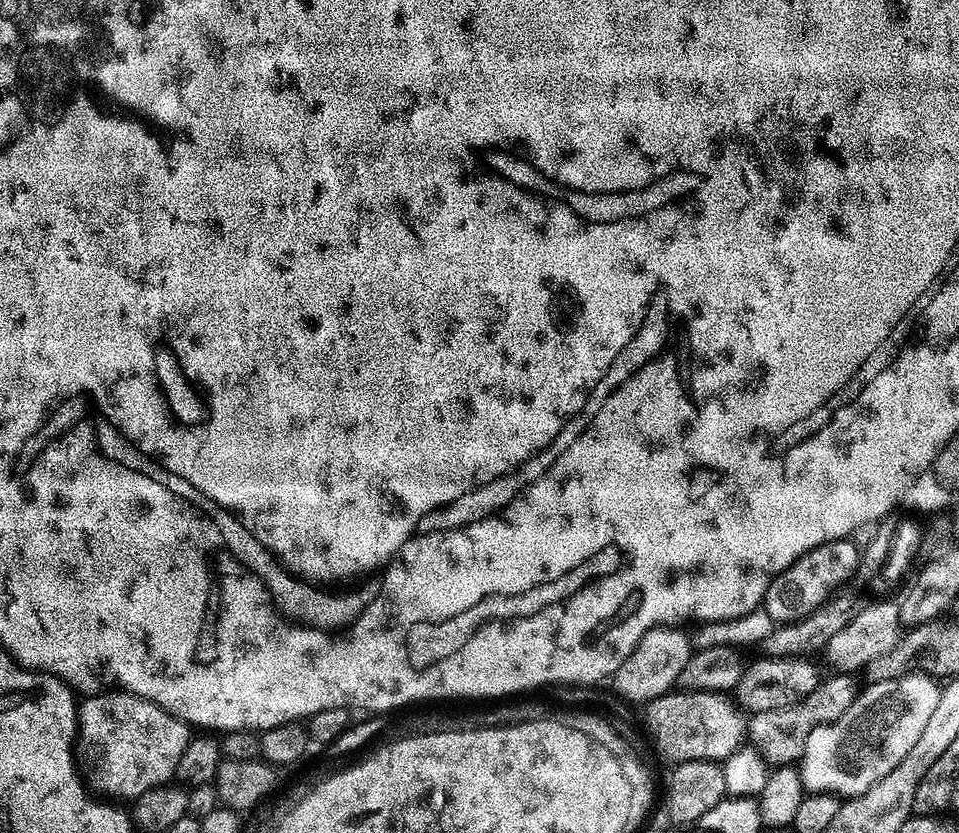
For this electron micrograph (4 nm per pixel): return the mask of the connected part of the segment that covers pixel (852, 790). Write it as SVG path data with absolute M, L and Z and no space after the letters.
M916 672L886 682L869 683L867 687L856 695L842 718L818 726L806 738L806 750L798 762L805 793L847 798L870 790L878 778L886 778L914 750L942 691L933 677Z

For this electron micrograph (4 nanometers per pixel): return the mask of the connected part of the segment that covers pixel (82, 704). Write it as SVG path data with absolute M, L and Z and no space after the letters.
M105 690L79 701L74 743L76 766L85 785L97 797L107 798L112 802L132 802L137 796L146 794L146 790L154 790L175 777L182 750L186 750L190 739L188 732L189 725L162 710L154 702L143 700L133 692Z

